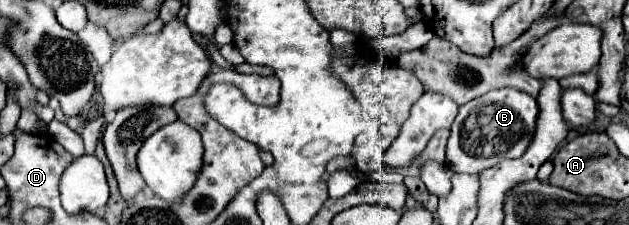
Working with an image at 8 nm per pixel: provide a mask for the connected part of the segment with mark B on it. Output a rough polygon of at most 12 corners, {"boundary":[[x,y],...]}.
{"boundary":[[517,88],[459,106],[447,166],[479,174],[519,158],[539,108]]}

